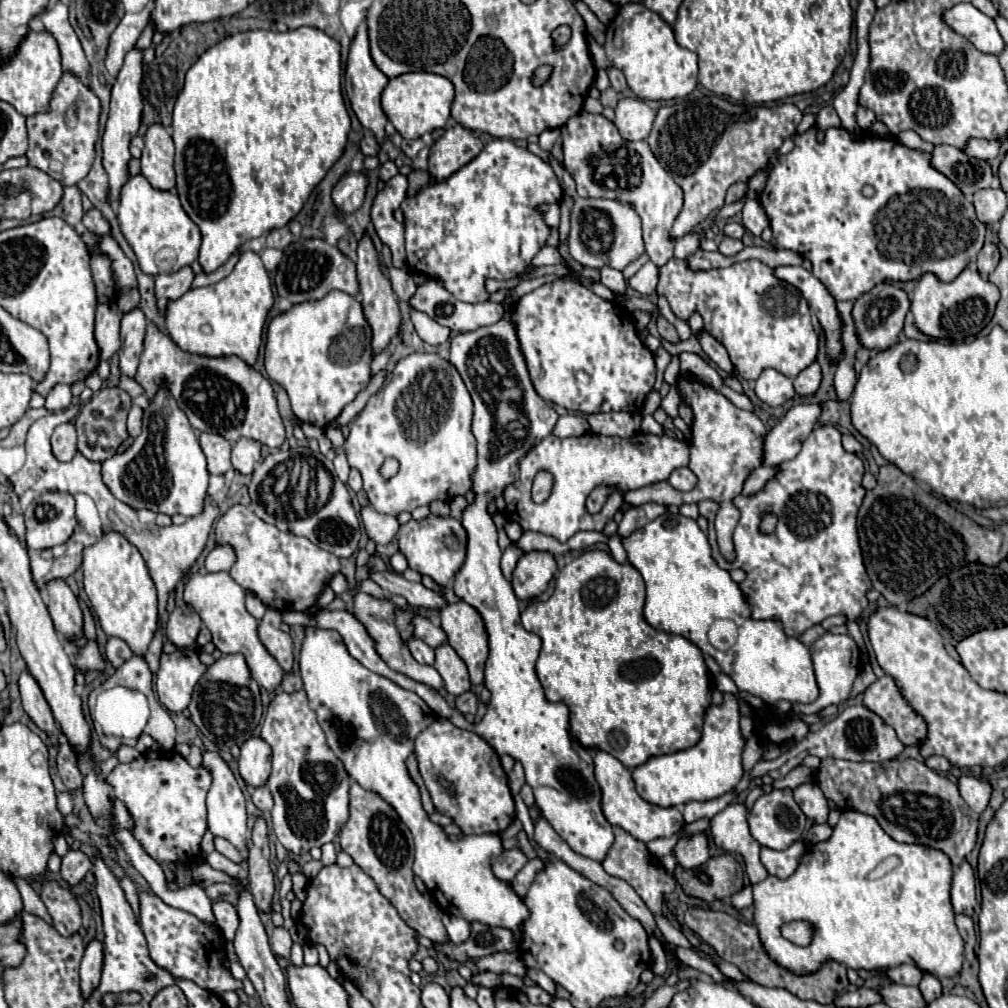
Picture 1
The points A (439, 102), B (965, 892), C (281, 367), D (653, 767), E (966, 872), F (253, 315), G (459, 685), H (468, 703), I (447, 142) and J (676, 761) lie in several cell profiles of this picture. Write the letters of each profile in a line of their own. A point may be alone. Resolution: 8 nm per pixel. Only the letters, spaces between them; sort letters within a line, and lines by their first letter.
A
B E
C
D J
F
G
H
I

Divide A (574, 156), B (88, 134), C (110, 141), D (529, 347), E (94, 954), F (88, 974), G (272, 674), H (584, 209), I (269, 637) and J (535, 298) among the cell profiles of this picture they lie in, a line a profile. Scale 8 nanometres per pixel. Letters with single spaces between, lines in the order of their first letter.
A
B
C
D J
E F
G
H
I

